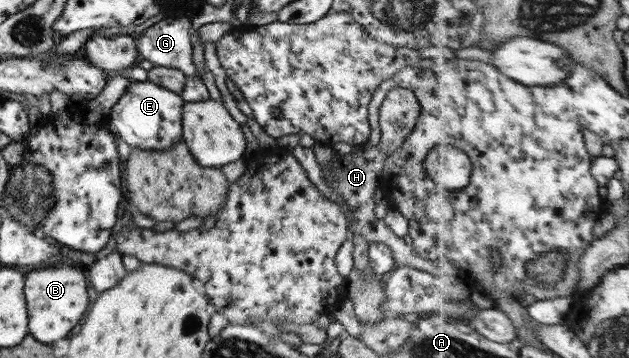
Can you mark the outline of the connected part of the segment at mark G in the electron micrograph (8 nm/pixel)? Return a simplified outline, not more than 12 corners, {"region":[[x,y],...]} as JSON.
{"region":[[168,16],[135,37],[153,65],[197,76],[187,16]]}

